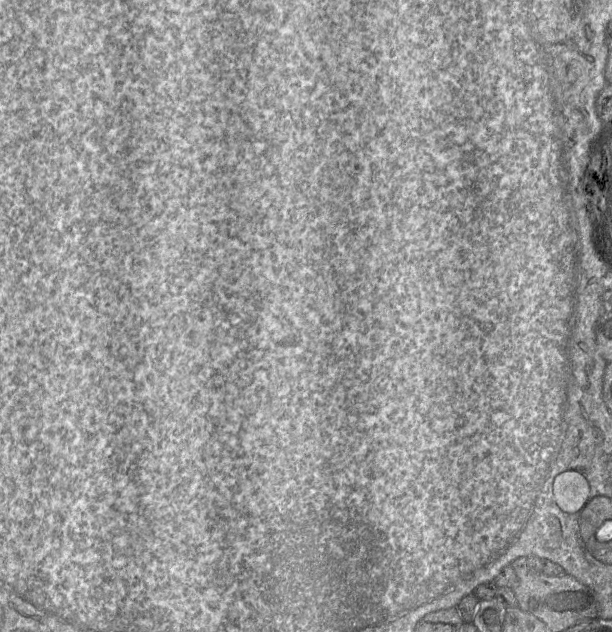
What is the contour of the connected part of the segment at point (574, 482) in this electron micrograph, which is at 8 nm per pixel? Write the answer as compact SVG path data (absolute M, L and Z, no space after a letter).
M567 470L555 477L553 493L562 511L575 513L581 512L587 503L590 487L587 479L580 472Z

